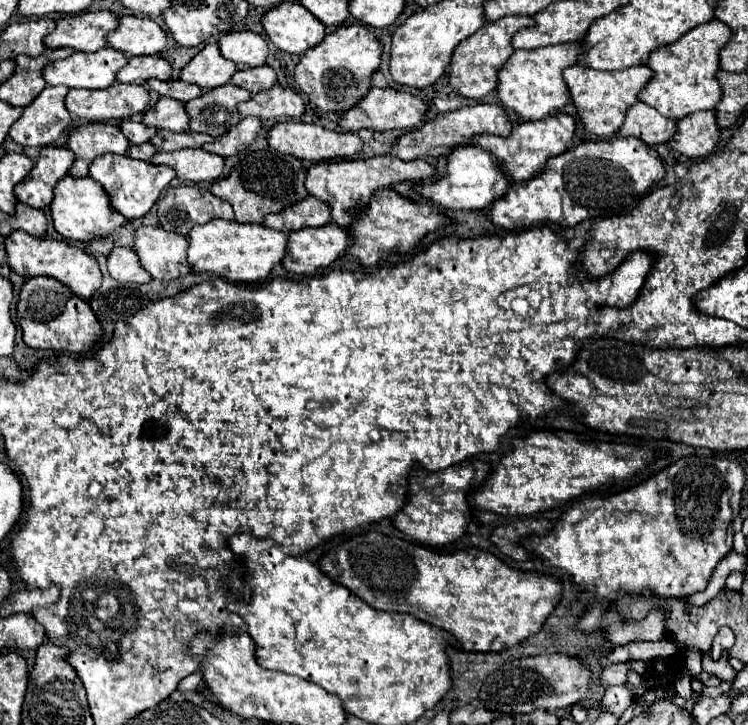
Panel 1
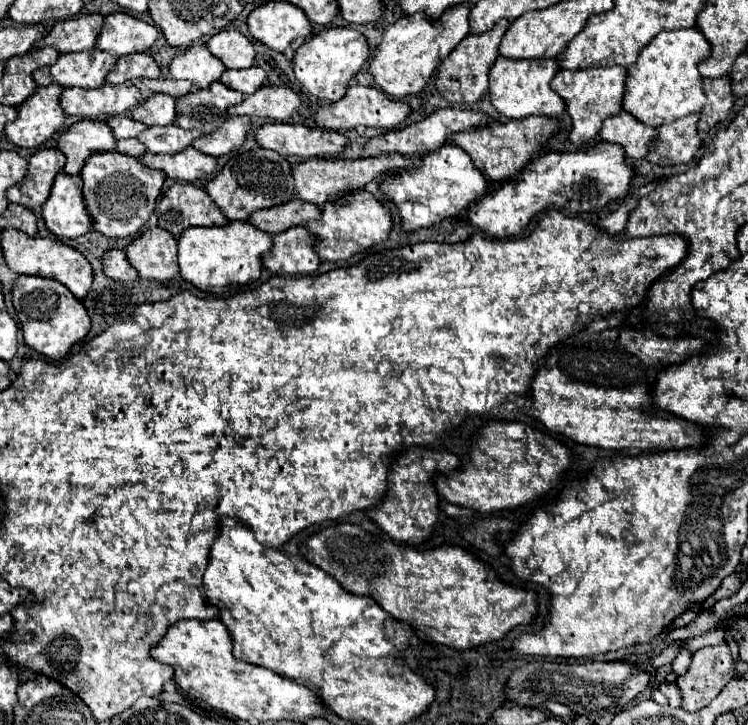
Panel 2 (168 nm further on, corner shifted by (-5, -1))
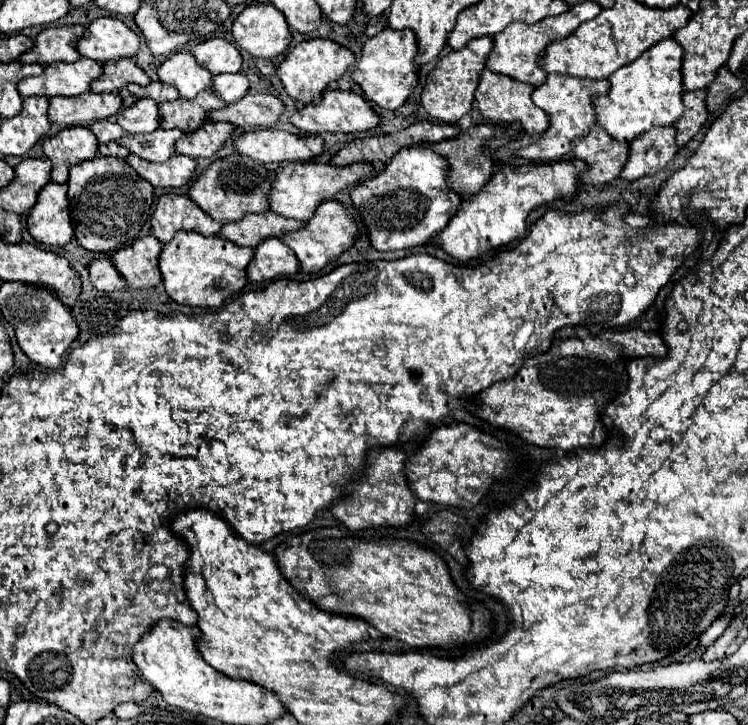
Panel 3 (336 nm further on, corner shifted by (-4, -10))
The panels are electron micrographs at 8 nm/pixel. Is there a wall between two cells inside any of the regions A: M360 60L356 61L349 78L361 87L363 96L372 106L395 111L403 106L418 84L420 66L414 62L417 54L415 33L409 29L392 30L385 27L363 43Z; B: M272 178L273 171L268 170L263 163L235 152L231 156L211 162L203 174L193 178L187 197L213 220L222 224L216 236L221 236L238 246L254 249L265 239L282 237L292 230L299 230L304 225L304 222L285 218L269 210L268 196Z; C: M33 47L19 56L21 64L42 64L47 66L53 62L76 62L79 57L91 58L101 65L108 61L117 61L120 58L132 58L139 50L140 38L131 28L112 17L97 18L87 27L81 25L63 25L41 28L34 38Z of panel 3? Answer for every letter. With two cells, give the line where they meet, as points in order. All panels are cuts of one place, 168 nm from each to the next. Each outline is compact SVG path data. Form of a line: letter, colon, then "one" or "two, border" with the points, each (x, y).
A: one
B: two, border (268, 210), (245, 213), (239, 219), (225, 222), (222, 225)
C: two, border (86, 27), (75, 45), (75, 49), (80, 56)

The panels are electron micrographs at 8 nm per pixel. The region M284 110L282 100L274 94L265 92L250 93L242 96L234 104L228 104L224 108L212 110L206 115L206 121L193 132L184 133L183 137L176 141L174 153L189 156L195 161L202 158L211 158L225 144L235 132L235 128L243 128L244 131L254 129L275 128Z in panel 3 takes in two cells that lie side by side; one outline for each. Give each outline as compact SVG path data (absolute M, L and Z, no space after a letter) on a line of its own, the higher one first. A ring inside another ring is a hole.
M265 92L250 93L242 96L234 104L212 110L207 120L233 124L244 131L275 128L284 110L282 100L274 94Z
M206 120L200 128L184 133L183 137L176 141L174 153L189 156L195 161L199 158L211 158L232 136L235 128L233 124Z

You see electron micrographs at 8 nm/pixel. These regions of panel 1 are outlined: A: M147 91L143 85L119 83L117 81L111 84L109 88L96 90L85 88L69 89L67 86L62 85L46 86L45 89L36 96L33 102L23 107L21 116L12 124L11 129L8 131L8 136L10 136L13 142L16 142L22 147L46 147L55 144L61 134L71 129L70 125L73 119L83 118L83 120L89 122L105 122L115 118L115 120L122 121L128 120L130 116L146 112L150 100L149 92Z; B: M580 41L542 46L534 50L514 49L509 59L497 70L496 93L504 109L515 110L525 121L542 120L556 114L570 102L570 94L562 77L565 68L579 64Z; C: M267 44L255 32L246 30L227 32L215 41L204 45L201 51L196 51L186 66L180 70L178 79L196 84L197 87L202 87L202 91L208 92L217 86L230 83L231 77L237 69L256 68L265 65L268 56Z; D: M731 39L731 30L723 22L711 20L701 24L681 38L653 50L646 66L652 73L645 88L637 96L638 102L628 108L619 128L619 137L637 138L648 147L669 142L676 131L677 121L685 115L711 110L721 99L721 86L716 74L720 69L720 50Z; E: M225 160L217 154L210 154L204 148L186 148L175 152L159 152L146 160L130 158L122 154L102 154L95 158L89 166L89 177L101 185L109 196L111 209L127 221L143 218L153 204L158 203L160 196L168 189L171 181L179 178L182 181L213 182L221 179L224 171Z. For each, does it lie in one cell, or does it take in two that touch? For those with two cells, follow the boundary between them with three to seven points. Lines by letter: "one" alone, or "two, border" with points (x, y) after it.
A: two, border (70, 89), (64, 95), (63, 100), (65, 109), (73, 118)
B: one
C: two, border (215, 41), (220, 52), (237, 68)
D: two, border (638, 101), (643, 101), (665, 117), (676, 121)
E: two, border (147, 161), (156, 165), (164, 164), (170, 167), (176, 176)

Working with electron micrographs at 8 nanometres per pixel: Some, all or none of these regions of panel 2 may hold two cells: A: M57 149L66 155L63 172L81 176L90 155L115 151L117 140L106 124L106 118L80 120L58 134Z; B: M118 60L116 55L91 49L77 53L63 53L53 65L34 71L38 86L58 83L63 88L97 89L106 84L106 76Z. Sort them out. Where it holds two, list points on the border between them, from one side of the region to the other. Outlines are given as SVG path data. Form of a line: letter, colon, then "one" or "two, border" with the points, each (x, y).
A: one
B: one

